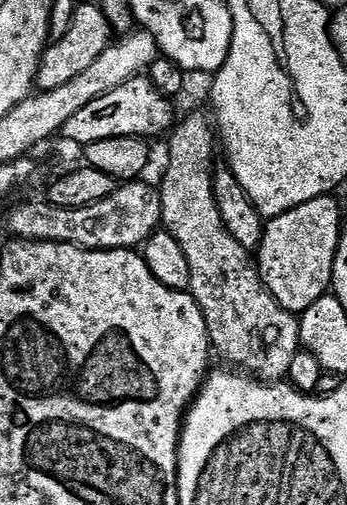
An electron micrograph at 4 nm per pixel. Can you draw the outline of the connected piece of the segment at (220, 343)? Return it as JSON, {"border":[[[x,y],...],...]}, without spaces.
{"border":[[[191,115],[181,123],[170,132],[167,172],[163,175],[163,187],[160,186],[158,192],[163,210],[162,226],[176,239],[177,245],[188,258],[191,274],[189,293],[197,301],[205,317],[207,335],[211,338],[214,354],[218,358],[220,355],[221,358],[228,359],[232,368],[259,381],[286,380],[293,357],[301,350],[299,320],[292,312],[277,305],[275,298],[263,286],[256,260],[233,239],[221,221],[221,213],[215,200],[215,171],[211,167],[215,151],[217,155],[217,135],[213,130],[212,120],[208,116],[206,119],[203,115]]]}

